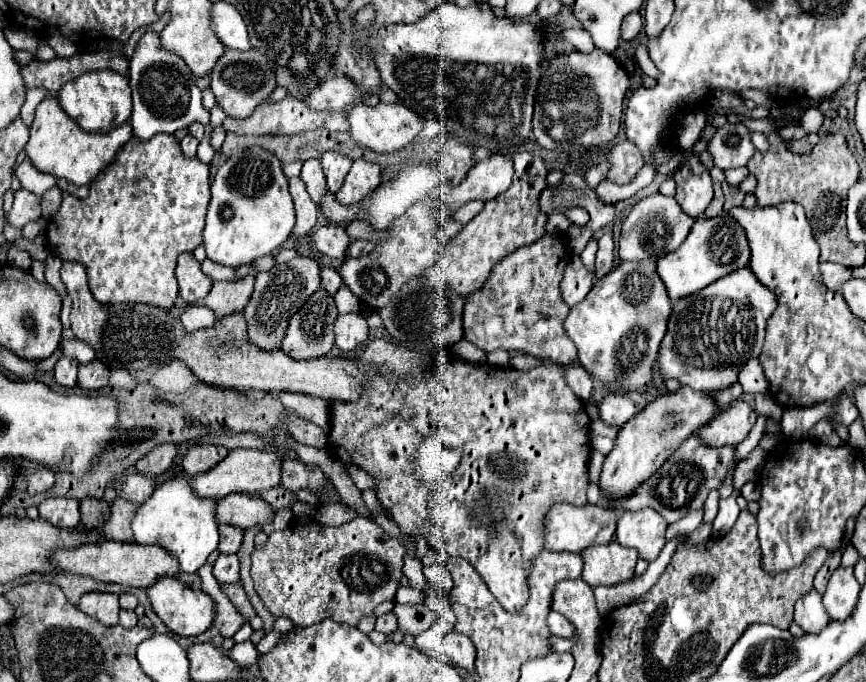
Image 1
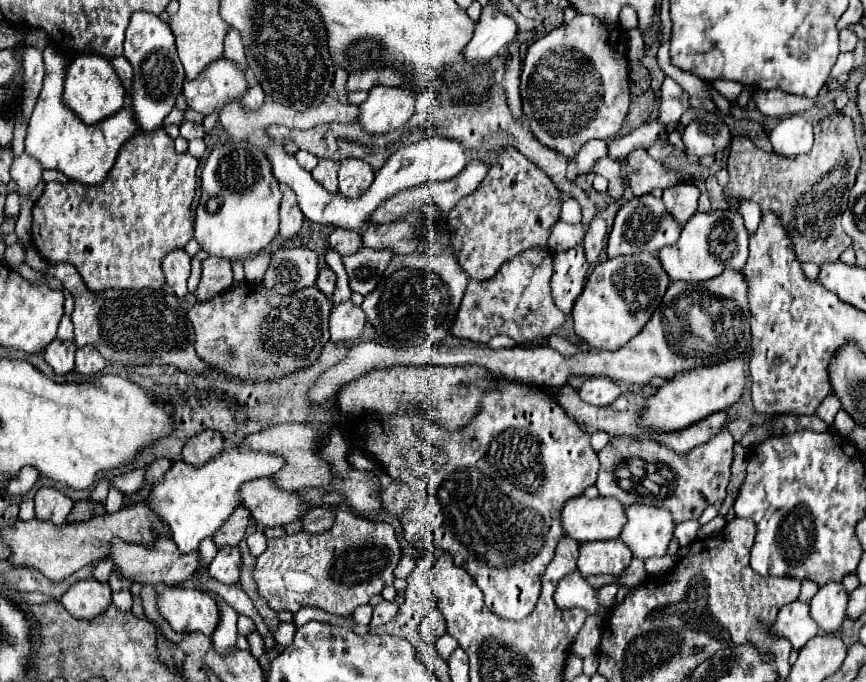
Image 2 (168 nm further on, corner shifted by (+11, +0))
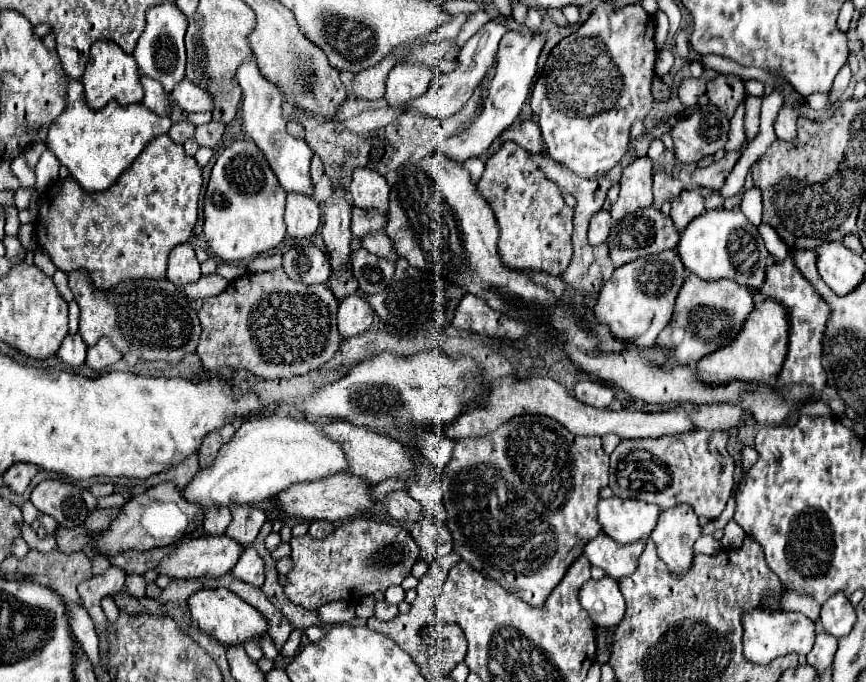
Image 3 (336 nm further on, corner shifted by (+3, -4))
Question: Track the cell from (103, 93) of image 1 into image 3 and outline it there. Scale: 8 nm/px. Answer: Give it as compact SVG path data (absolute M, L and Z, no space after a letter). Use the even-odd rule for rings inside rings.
M97 41L91 45L91 57L87 63L87 69L81 77L81 83L85 85L85 97L91 109L105 107L111 99L117 99L121 105L139 103L143 99L143 85L141 85L141 73L135 63L135 59L113 41Z

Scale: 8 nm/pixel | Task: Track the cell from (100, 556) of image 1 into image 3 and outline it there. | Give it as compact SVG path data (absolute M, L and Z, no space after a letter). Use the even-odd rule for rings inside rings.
M227 535L185 537L179 543L179 547L159 563L159 569L161 569L161 575L169 575L169 577L175 577L175 579L223 577L235 567L241 553L243 553L243 547L237 541L231 541L231 537L227 537Z

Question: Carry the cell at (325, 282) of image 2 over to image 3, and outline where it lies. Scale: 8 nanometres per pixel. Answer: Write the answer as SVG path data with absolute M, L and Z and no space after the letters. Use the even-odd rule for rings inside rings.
M345 269L345 271L341 271L341 273L333 273L333 275L331 275L329 287L331 287L333 295L335 295L339 301L343 301L345 297L349 297L349 295L353 295L353 293L357 291L357 281L355 281L353 273L351 273L349 269Z

